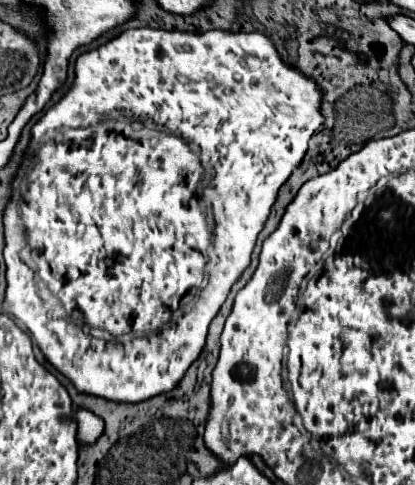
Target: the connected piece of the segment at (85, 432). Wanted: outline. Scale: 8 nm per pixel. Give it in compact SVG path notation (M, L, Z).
M76 411L78 421L78 441L80 443L94 443L98 435L102 435L102 419L90 415L88 411Z

